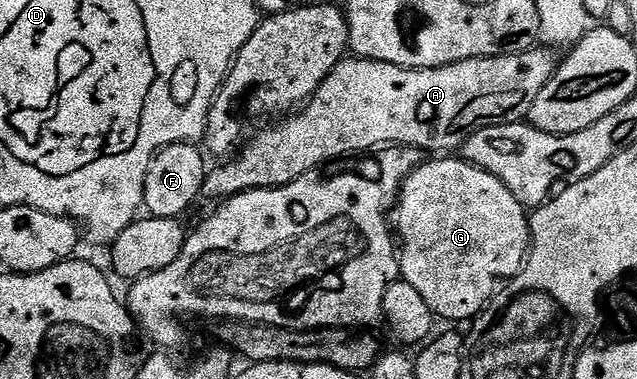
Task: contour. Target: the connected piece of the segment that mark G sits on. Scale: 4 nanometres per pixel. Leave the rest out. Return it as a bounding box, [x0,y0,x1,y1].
[396,157,532,320]

